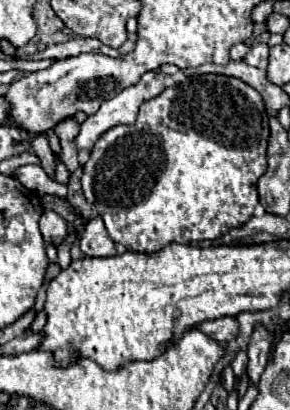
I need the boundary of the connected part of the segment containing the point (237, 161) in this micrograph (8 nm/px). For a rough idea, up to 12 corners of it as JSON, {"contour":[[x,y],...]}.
{"contour":[[189,77],[83,165],[109,237],[153,253],[243,225],[261,95]]}

